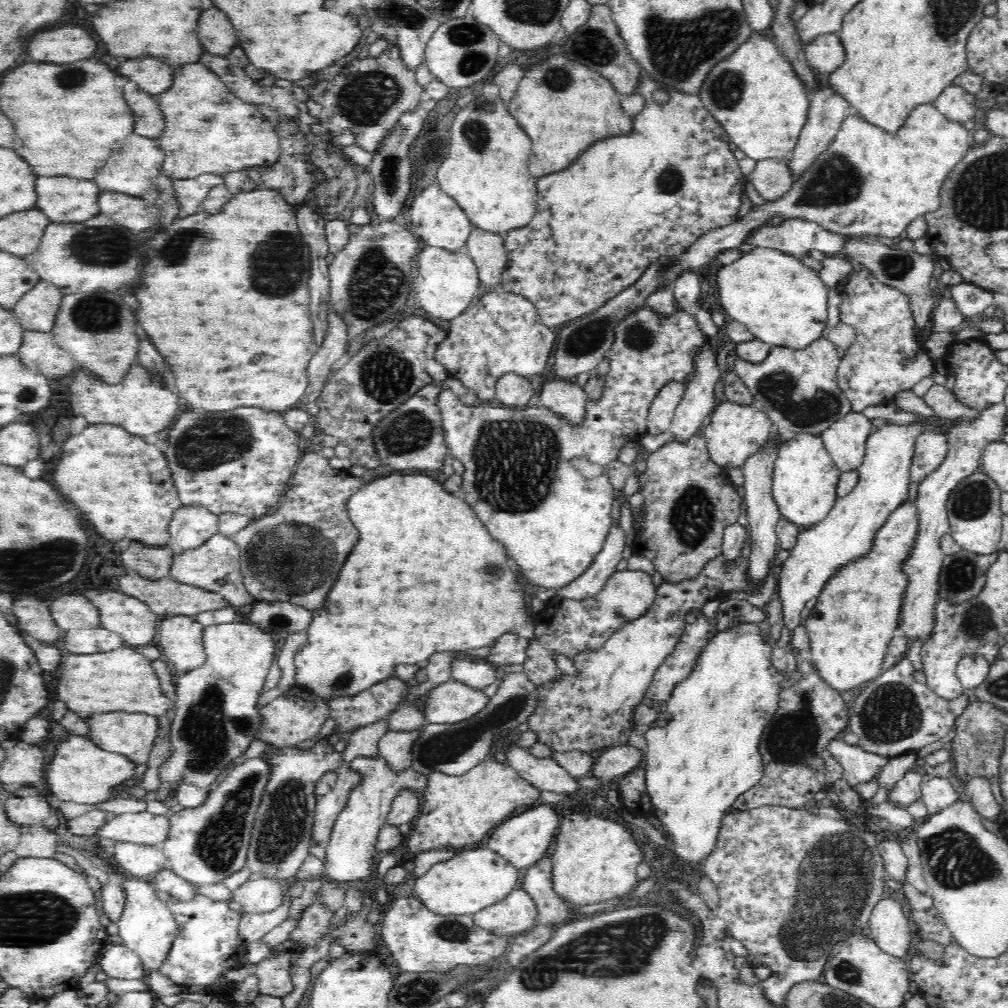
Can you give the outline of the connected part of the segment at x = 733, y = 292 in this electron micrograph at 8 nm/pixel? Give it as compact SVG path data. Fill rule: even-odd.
M758 247L743 252L730 264L718 265L714 274L717 304L730 320L735 320L757 339L770 345L784 345L793 349L802 348L811 340L822 335L828 320L828 288L824 288L815 271L804 265L796 256L780 250Z

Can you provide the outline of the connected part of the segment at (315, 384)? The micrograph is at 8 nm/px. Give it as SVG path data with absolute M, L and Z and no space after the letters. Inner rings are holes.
M334 312L328 314L328 328L324 334L324 340L320 348L312 354L306 374L308 374L308 386L304 390L304 396L298 399L300 404L316 402L318 395L322 392L326 380L332 373L331 370L340 364L344 342L346 342L347 330L340 318L336 318ZM334 364L334 366L332 366Z

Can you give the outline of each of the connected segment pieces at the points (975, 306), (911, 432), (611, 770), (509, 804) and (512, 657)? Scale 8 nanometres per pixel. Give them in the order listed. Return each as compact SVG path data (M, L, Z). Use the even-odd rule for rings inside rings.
M966 281L950 286L950 297L955 307L963 314L964 318L972 318L977 314L982 314L990 302L992 294L988 289L974 286Z
M922 419L911 423L887 421L882 426L874 426L874 430L868 433L864 443L864 460L857 469L855 488L847 496L836 499L832 510L820 522L798 533L790 556L782 562L782 570L778 574L778 597L782 601L783 621L788 630L802 624L800 613L805 604L817 598L826 584L825 580L836 568L863 555L869 549L876 530L898 506L908 500L916 437L932 430L932 419Z
M628 744L616 745L606 748L590 769L593 767L592 774L596 778L609 783L636 768L641 760L642 753L638 748Z
M490 755L464 774L452 775L432 769L426 788L419 792L419 812L411 830L404 836L411 854L432 849L458 849L485 843L491 830L503 820L530 806L540 798L540 789L521 777L510 765Z
M506 633L495 640L494 646L483 659L500 669L506 664L521 664L525 657L526 645L527 638Z

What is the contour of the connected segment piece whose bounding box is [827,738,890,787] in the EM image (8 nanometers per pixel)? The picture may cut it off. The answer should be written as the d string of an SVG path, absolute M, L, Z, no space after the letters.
M842 738L830 739L828 754L841 766L841 777L853 787L876 778L889 762L890 757L866 752L857 745L850 745Z

